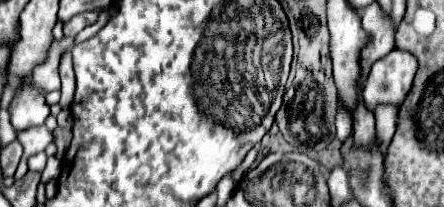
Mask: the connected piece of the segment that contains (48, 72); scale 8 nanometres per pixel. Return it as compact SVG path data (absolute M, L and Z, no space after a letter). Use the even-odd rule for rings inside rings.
M65 37L63 41L53 41L51 45L51 55L49 61L45 61L43 65L37 67L37 71L33 73L33 87L39 89L41 93L49 93L59 89L59 71L57 71L57 63L59 63L59 53L63 49L71 49L73 47L73 39Z

